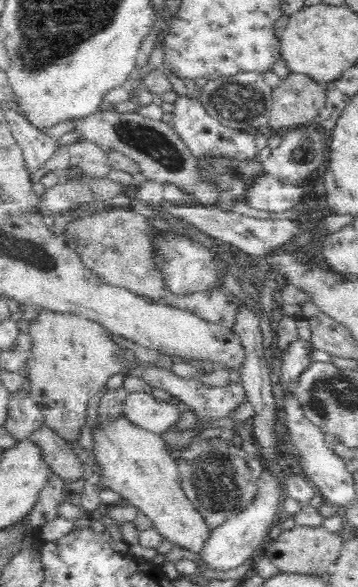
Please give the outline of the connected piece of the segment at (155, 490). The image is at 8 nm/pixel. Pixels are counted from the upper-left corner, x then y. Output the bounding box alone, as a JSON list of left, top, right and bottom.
[93,415,214,553]

